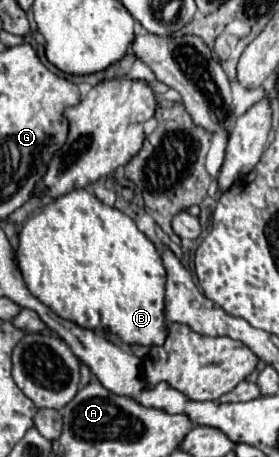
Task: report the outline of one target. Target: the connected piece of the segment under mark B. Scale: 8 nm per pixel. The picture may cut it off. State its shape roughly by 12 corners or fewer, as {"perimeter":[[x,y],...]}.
{"perimeter":[[84,188],[32,214],[16,264],[60,318],[164,342],[164,266]]}

